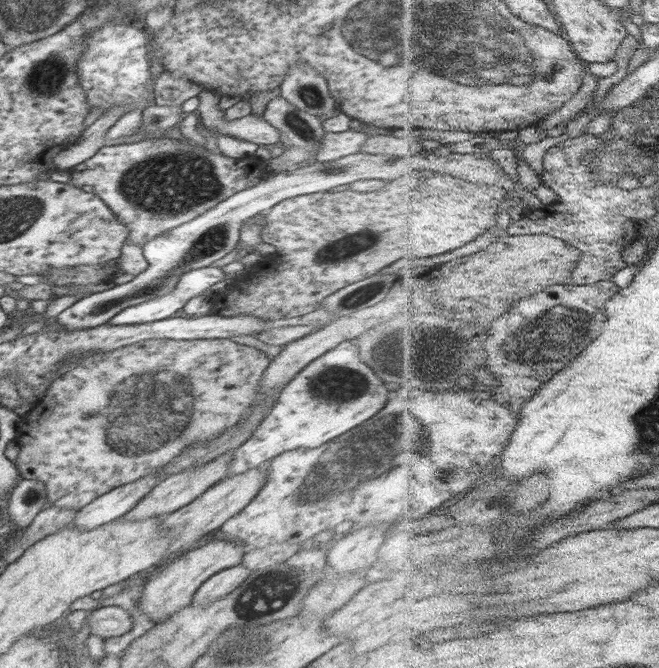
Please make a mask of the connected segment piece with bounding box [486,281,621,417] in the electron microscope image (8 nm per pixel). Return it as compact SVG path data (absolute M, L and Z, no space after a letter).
M600 281L592 285L576 285L572 282L552 285L544 292L523 298L513 305L508 318L492 324L492 334L488 340L488 368L502 382L496 390L502 404L520 417L526 402L531 401L541 388L550 382L560 370L564 370L574 359L594 342L603 332L609 321L609 300L621 291L620 286L613 281Z

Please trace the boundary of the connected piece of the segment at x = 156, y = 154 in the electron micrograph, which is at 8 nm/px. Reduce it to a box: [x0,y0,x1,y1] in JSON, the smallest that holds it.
[68,137,278,247]

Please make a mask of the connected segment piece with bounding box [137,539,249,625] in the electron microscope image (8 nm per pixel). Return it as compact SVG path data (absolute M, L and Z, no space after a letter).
M214 539L206 545L184 552L184 555L172 561L165 561L154 571L154 577L144 585L137 609L154 625L158 624L180 609L188 607L192 603L193 594L206 579L217 572L241 564L248 549L244 543L236 540Z

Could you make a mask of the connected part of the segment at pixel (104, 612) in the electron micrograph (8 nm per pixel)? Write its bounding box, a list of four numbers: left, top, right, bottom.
[84,606,133,638]

